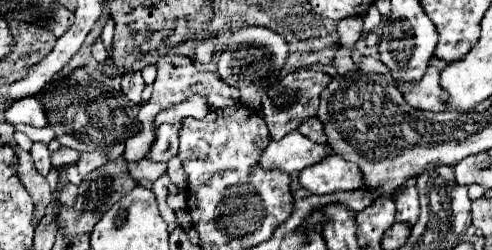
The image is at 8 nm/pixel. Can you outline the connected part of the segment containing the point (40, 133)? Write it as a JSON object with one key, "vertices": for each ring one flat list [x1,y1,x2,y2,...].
{"vertices":[[20,125,20,127,16,127,16,131,24,133,24,135,30,137,32,141,40,141,40,143,50,143,52,139,56,139,52,127,30,127,30,125]]}

